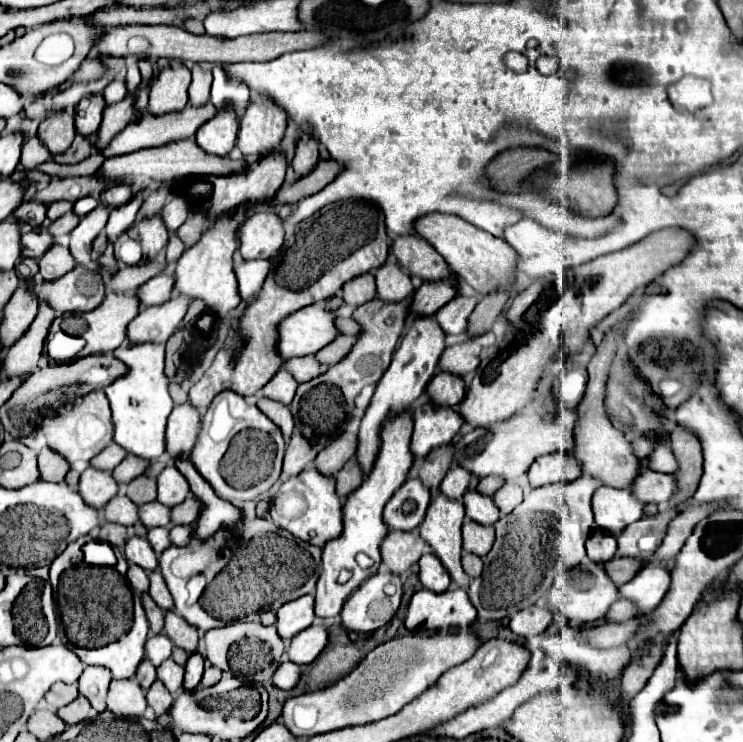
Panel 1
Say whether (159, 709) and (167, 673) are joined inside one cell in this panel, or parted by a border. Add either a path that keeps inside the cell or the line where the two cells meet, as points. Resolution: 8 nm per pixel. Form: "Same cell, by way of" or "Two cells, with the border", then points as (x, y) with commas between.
Two cells, with the border (157, 680), (163, 683), (163, 686), (168, 691), (170, 691), (172, 697), (175, 700)

